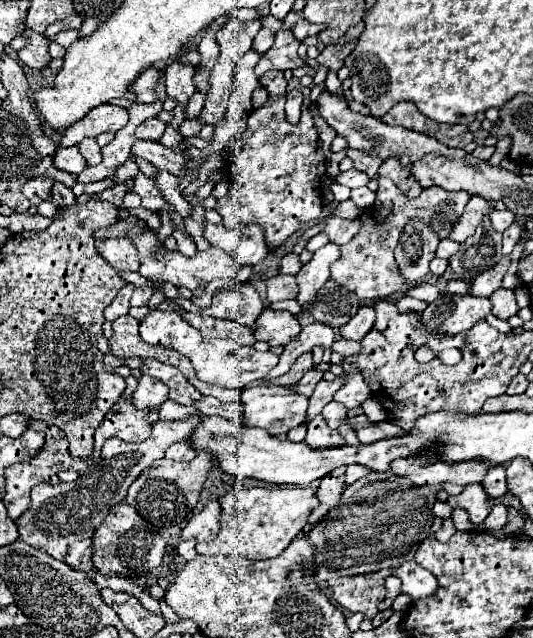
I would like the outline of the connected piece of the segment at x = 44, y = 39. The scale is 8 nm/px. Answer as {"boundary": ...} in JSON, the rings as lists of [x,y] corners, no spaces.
{"boundary":[[[29,28],[23,30],[23,36],[27,38],[27,46],[17,52],[19,54],[19,60],[25,66],[35,68],[35,70],[47,68],[47,64],[51,62],[51,56],[49,55],[49,44],[51,44],[51,40],[49,40],[49,36],[47,34],[35,34]]]}

